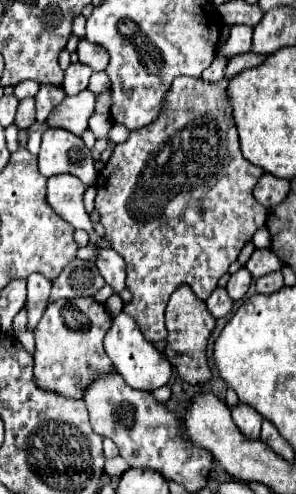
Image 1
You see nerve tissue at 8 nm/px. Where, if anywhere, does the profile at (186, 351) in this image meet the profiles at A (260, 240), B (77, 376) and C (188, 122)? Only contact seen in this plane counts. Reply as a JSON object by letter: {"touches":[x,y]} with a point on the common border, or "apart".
{"A":"apart","B":"apart","C":{"touches":[168,300]}}

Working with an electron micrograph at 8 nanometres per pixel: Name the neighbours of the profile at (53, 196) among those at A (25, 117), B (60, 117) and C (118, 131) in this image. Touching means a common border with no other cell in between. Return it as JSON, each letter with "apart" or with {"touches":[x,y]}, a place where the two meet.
{"A":"apart","B":"apart","C":"apart"}

